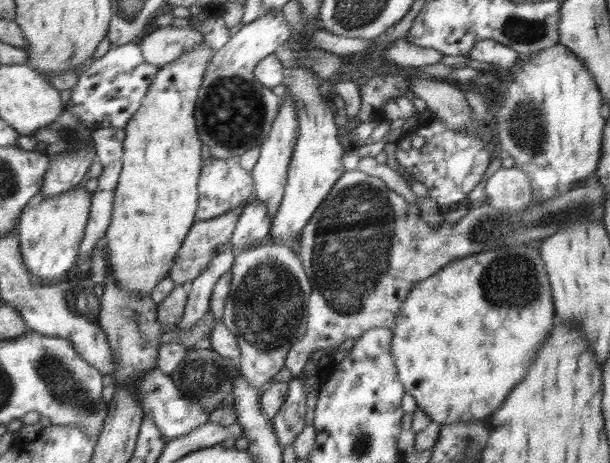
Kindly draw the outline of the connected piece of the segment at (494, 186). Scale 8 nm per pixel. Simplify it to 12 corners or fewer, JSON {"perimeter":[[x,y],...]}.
{"perimeter":[[500,167],[485,182],[486,202],[511,212],[533,203],[521,168]]}

